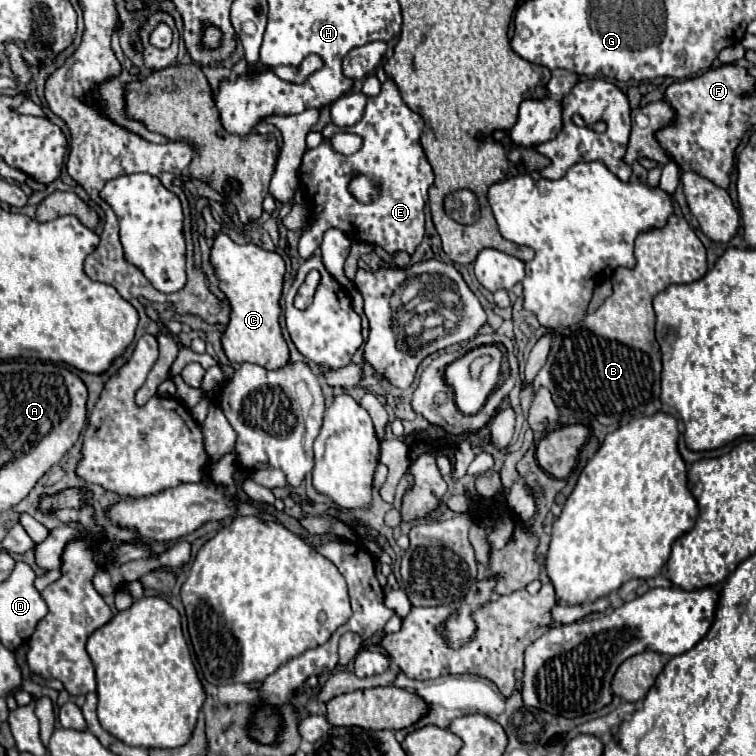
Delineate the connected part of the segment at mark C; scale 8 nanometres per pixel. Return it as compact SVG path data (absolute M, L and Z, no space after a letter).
M218 232L212 246L212 264L216 266L220 288L232 306L232 316L222 336L222 348L228 360L238 364L252 362L268 370L284 368L290 360L290 352L278 324L282 280L286 272L282 256L252 244L240 246Z

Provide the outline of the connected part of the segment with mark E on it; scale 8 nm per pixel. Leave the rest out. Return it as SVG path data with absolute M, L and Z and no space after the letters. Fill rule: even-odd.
M392 80L382 84L378 96L368 98L364 116L360 122L348 128L338 128L328 124L324 136L334 136L340 132L352 132L362 138L362 148L350 156L344 156L328 142L318 148L306 150L300 164L300 186L306 194L310 218L308 226L300 234L298 252L302 258L310 258L322 242L322 234L328 228L340 228L350 240L368 242L382 246L388 254L404 250L412 254L424 238L424 204L428 200L428 190L434 184L432 168L422 152L420 134L424 122L412 112L400 98L400 92ZM354 170L374 176L382 186L382 198L376 204L360 204L349 192L348 185Z

